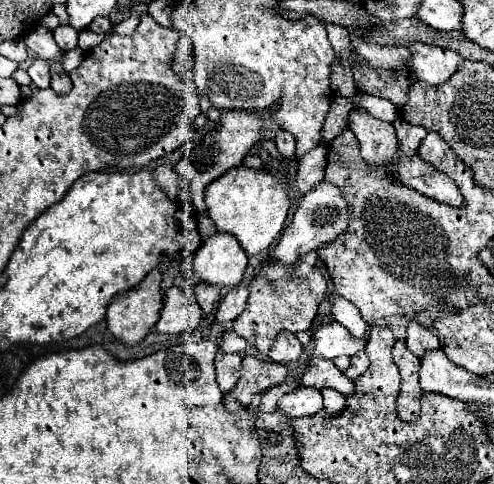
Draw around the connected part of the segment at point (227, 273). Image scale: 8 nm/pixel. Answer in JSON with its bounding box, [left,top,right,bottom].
[181,232,247,288]

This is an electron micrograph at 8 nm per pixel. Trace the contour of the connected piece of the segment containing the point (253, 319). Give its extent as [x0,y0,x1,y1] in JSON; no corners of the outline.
[231,251,329,356]

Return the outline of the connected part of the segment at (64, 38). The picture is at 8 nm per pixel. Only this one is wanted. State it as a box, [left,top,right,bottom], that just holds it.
[53,25,78,51]

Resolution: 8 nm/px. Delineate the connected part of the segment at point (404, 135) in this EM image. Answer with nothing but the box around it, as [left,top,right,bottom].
[393,118,428,156]

